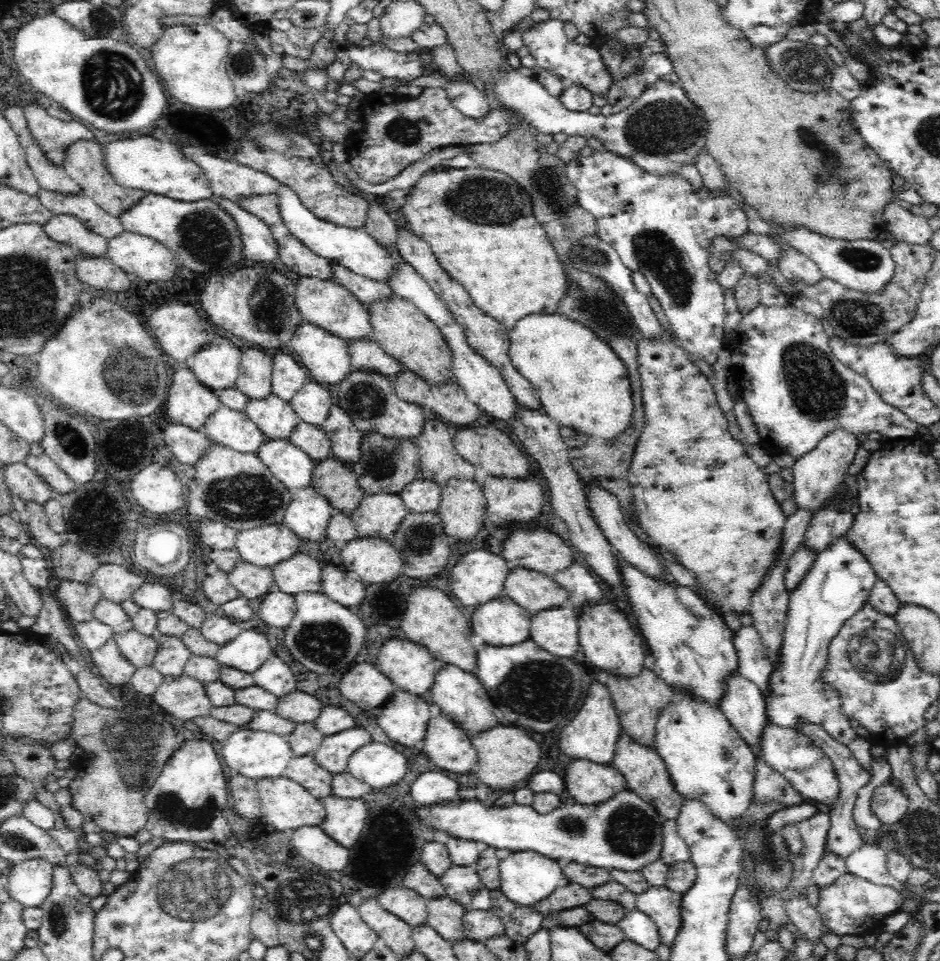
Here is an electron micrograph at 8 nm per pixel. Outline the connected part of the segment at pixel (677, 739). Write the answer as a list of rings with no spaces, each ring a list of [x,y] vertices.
[[[686,687],[672,691],[674,701],[663,706],[655,724],[655,751],[665,761],[665,767],[670,772],[670,781],[674,782],[674,788],[683,800],[700,797],[714,816],[721,817],[726,824],[732,825],[736,818],[743,816],[751,803],[757,778],[756,756],[752,748],[742,740],[741,733],[722,714],[716,701],[698,697],[690,693]]]

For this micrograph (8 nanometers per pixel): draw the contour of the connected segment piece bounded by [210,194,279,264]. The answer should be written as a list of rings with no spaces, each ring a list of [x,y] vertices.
[[[215,194],[210,196],[210,199],[214,199],[220,205],[220,209],[226,210],[234,218],[234,223],[240,229],[242,248],[248,260],[264,262],[264,264],[279,261],[274,235],[271,234],[270,227],[266,226],[266,223],[250,212],[242,210],[242,207],[232,199],[220,198]]]

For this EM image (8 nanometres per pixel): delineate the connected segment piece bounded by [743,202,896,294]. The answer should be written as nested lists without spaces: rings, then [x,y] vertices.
[[[746,202],[743,214],[747,216],[747,227],[751,234],[778,239],[783,246],[790,246],[799,254],[806,255],[806,258],[814,261],[824,277],[835,280],[850,290],[860,293],[880,293],[896,272],[896,261],[893,259],[890,249],[884,248],[880,241],[836,240],[834,237],[822,236],[821,233],[816,233],[801,225],[788,225],[788,223],[776,225],[774,221],[765,220],[760,216],[756,205]]]

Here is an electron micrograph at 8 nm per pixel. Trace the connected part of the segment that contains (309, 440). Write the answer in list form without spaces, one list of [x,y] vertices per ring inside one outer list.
[[[300,421],[300,424],[295,425],[289,441],[296,448],[301,448],[302,452],[305,452],[315,462],[326,456],[333,456],[330,437],[324,429],[317,425]]]

